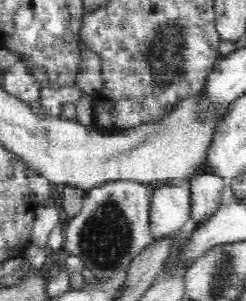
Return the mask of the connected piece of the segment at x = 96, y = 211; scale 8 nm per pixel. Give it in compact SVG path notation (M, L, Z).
M116 180L89 189L85 194L82 209L74 217L66 219L61 252L80 257L85 267L100 279L126 270L131 261L156 239L150 229L151 194L148 185L132 180Z

